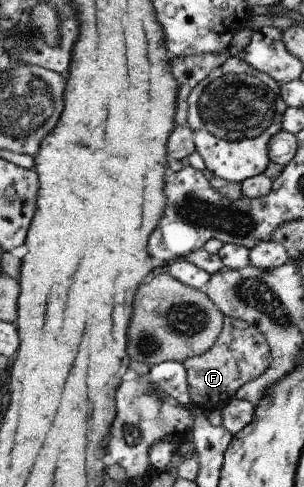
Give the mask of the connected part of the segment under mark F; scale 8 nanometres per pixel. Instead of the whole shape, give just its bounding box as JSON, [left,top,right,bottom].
[183,316,271,413]

